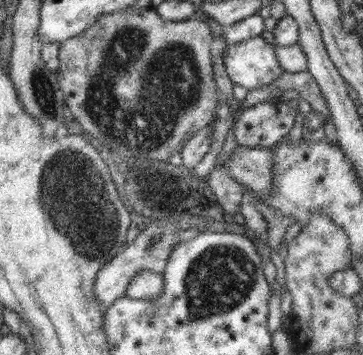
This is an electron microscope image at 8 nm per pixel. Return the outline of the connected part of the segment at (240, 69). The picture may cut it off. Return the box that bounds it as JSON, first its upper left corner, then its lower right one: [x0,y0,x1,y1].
[223,36,285,90]

